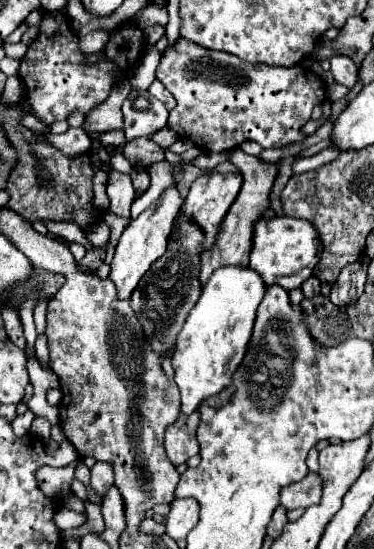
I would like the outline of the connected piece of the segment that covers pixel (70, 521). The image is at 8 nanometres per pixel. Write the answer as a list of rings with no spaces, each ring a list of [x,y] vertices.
[[[63,506],[63,508],[59,508],[59,510],[55,512],[55,524],[57,524],[61,530],[77,528],[77,526],[81,526],[85,520],[87,520],[87,516],[77,514],[77,512],[73,512],[73,510],[65,508],[65,506]]]

